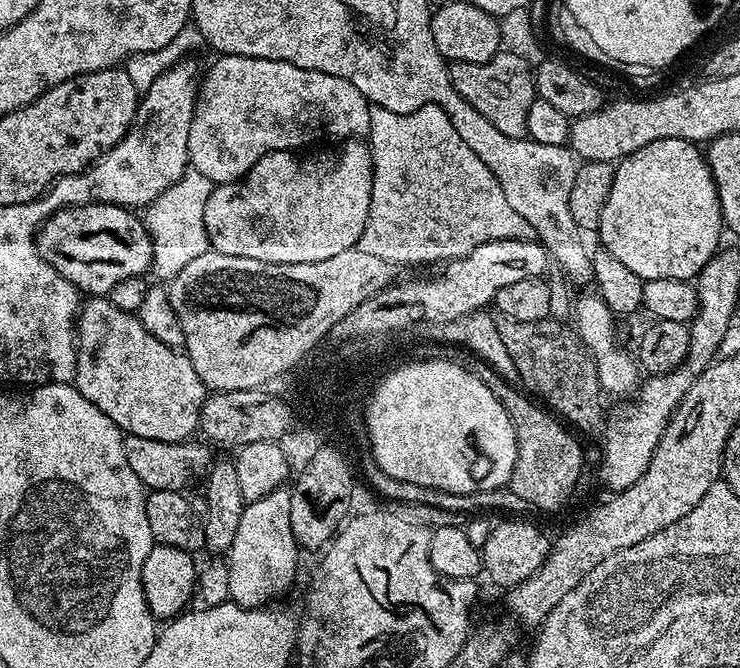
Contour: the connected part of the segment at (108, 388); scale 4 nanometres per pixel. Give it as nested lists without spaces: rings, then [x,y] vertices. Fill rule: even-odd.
[[[103,296],[85,299],[81,303],[76,318],[76,343],[76,378],[74,381],[76,389],[88,398],[94,406],[98,406],[98,410],[102,410],[102,414],[106,414],[106,418],[110,418],[110,422],[117,424],[121,432],[138,438],[150,438],[158,442],[174,442],[175,444],[185,443],[189,438],[195,437],[192,435],[197,435],[200,427],[200,411],[206,395],[202,378],[198,378],[198,370],[194,370],[194,366],[188,361],[187,355],[183,351],[166,346],[163,342],[158,342],[158,338],[154,338],[154,334],[150,334],[150,330],[146,330],[146,326],[142,326],[139,315],[119,309],[118,306]]]

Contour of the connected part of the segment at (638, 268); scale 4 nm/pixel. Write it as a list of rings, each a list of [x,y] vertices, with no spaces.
[[[662,138],[642,146],[642,150],[634,150],[634,154],[615,165],[614,186],[610,188],[606,206],[602,206],[598,237],[604,243],[601,244],[603,251],[614,254],[614,258],[618,258],[618,262],[624,263],[629,270],[634,270],[638,278],[695,281],[706,262],[710,262],[721,247],[722,217],[716,183],[705,153],[696,148],[699,147],[690,140]]]

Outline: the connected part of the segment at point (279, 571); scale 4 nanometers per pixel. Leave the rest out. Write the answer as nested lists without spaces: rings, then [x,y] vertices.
[[[287,487],[275,488],[266,498],[245,503],[238,532],[226,551],[231,603],[244,608],[262,608],[279,601],[276,599],[296,580],[300,555],[302,549],[296,543],[294,530],[290,530],[290,491]]]

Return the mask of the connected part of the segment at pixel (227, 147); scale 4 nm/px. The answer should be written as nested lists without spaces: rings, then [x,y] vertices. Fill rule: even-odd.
[[[217,55],[215,59],[199,81],[196,109],[190,122],[188,139],[188,163],[191,171],[210,178],[213,185],[243,180],[254,162],[271,152],[304,150],[307,149],[304,148],[307,144],[312,144],[323,136],[337,136],[335,139],[340,142],[368,136],[369,102],[362,90],[358,90],[358,86],[350,86],[346,78],[334,78],[334,74],[322,74],[318,70],[302,70],[302,66],[270,58]]]

